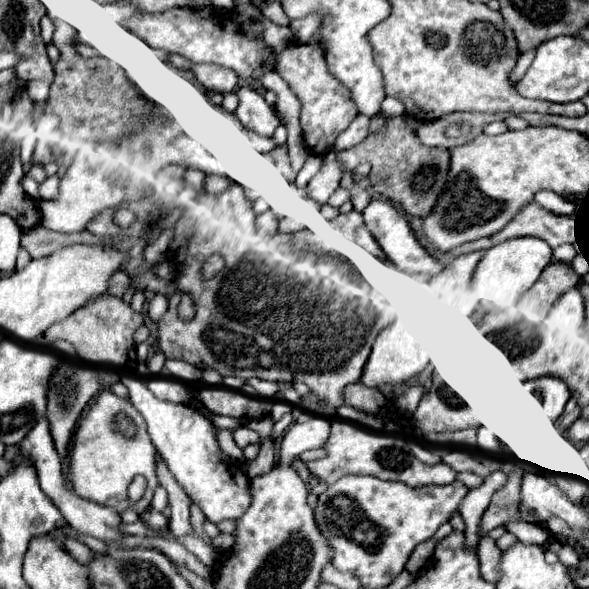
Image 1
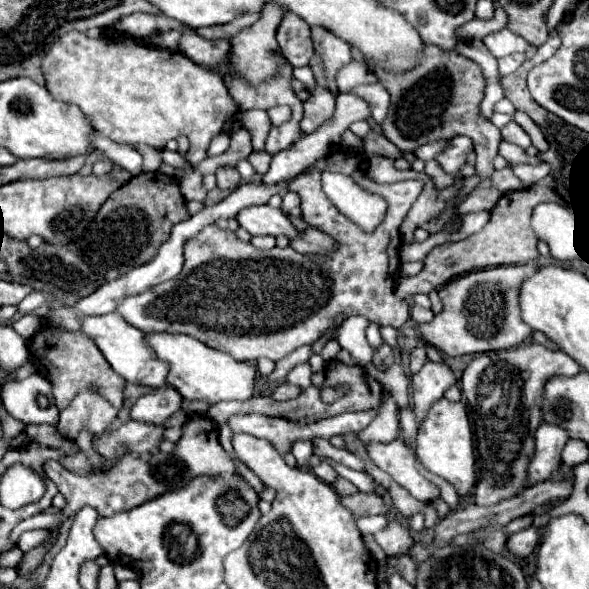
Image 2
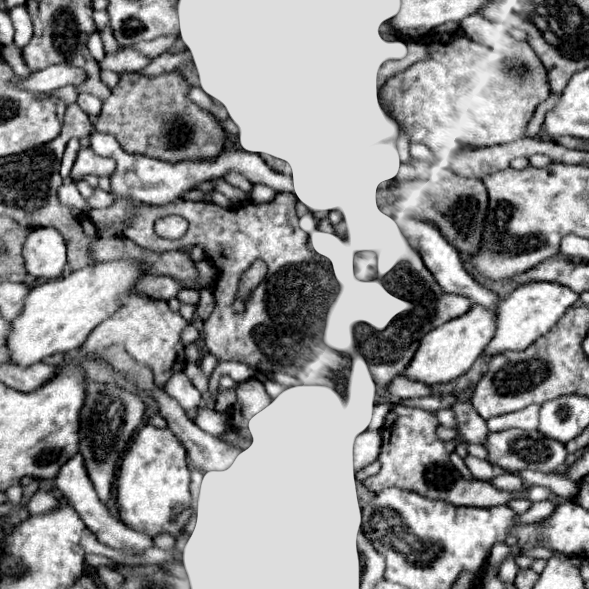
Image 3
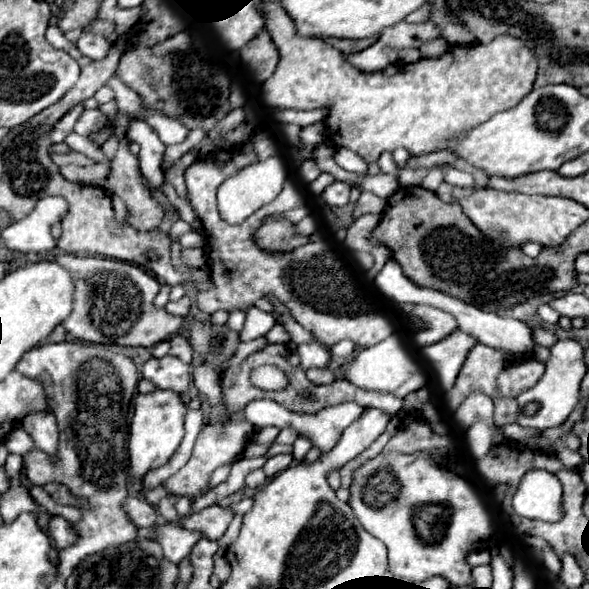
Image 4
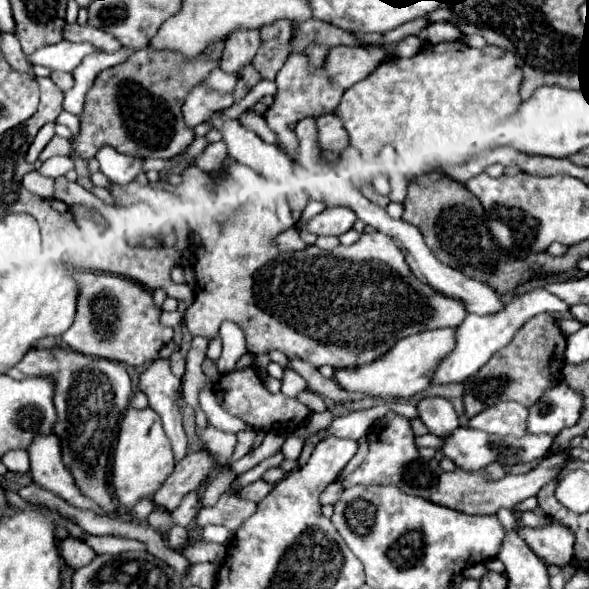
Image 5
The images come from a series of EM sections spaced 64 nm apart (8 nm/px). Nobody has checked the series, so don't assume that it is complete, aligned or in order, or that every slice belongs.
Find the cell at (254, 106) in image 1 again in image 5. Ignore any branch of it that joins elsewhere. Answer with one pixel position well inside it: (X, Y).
(243, 147)

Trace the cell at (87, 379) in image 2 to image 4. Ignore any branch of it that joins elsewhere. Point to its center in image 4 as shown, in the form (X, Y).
(479, 373)

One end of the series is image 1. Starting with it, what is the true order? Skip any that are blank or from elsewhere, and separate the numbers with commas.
1, 3, 5, 2, 4

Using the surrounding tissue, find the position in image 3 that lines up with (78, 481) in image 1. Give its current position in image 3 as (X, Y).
(118, 512)

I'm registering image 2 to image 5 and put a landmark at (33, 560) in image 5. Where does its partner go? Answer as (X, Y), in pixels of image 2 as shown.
(559, 553)

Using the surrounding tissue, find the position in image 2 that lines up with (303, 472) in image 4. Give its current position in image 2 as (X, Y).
(303, 484)

